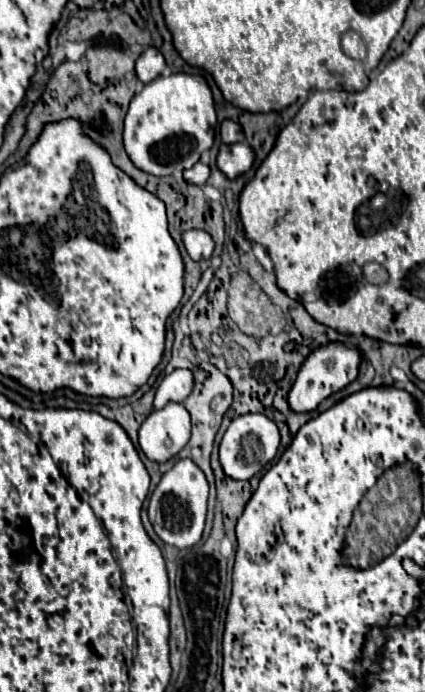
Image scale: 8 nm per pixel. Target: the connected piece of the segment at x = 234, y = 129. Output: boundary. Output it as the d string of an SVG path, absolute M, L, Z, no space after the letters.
M224 120L220 124L220 140L224 144L236 144L236 142L242 142L244 140L244 134L242 134L242 128L240 124L232 122L232 120Z

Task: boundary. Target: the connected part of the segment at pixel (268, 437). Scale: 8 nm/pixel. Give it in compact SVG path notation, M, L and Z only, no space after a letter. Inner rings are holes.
M242 414L240 418L234 418L230 422L220 442L222 470L232 480L250 480L276 456L278 444L280 444L280 432L270 418L264 418L264 414Z

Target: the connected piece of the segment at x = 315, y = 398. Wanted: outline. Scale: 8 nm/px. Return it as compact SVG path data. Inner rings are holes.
M328 344L320 350L314 350L304 366L298 372L298 378L288 392L288 406L294 412L314 412L330 394L340 392L358 376L360 352L356 348L346 348L344 344Z

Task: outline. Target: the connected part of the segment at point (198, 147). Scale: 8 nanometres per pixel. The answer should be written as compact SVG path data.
M184 72L168 76L162 74L150 84L146 84L142 92L132 98L128 114L124 118L124 148L136 168L154 176L170 176L174 172L192 168L200 160L200 154L210 150L214 142L214 128L216 128L216 112L212 92L206 80L202 76L190 76Z

